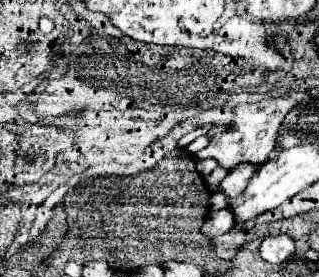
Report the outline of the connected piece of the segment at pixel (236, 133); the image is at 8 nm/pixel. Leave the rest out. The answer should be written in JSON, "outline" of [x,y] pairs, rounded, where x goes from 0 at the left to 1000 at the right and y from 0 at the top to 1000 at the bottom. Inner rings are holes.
{"outline":[[[928,339],[903,347],[903,354],[859,354],[859,361],[821,361],[803,375],[746,375],[734,390],[740,419],[727,455],[702,477],[702,484],[677,484],[652,534],[646,534],[646,563],[652,570],[677,570],[690,599],[702,599],[708,614],[727,614],[746,585],[796,585],[796,592],[821,592],[840,578],[846,549],[865,527],[865,498],[878,484],[890,419],[934,383],[940,368],[928,368]]]}

